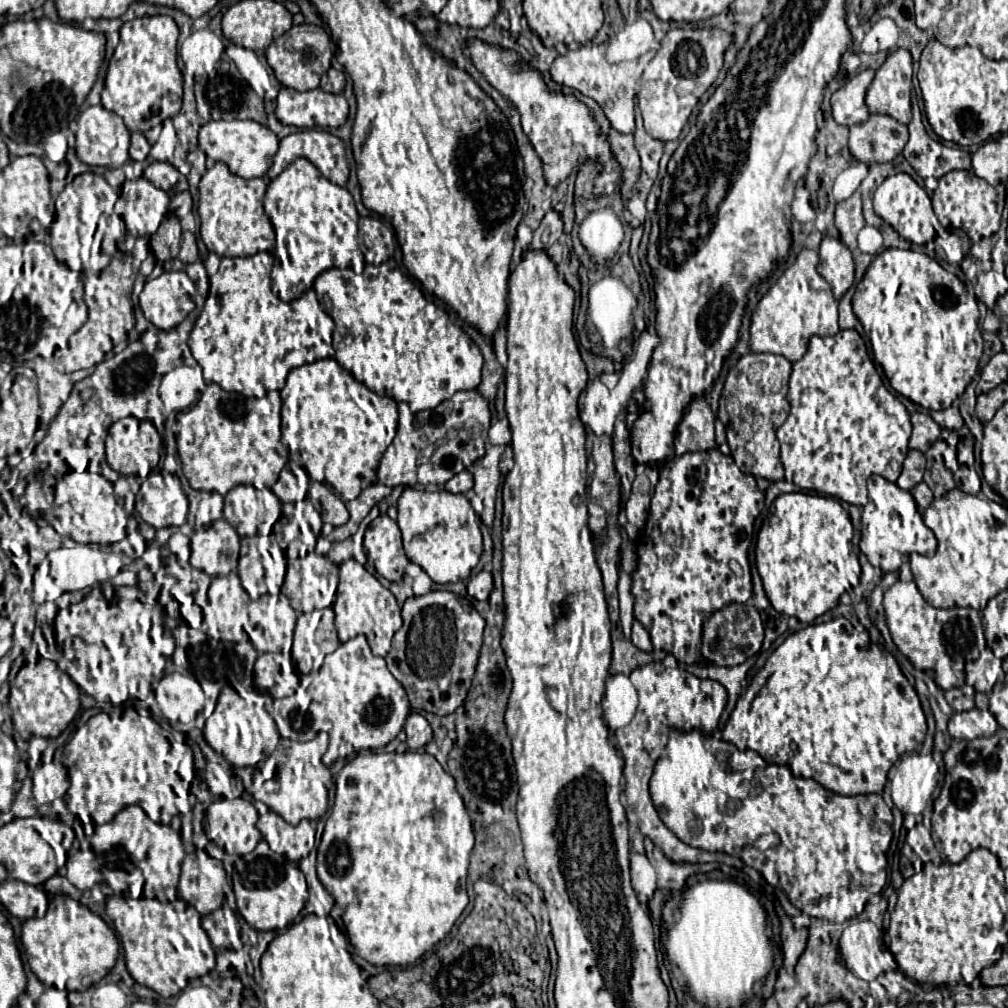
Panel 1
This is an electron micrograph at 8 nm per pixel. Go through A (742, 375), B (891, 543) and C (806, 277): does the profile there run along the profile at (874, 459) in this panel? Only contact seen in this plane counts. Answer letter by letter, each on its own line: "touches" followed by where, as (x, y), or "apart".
A: touches (783, 422)
B: touches (866, 485)
C: touches (809, 341)

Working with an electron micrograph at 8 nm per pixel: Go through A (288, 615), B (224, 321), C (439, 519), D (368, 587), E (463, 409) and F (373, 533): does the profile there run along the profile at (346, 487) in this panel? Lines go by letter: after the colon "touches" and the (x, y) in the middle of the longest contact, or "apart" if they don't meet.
A: apart
B: touches (301, 365)
C: apart
D: apart
E: touches (377, 468)
F: apart

